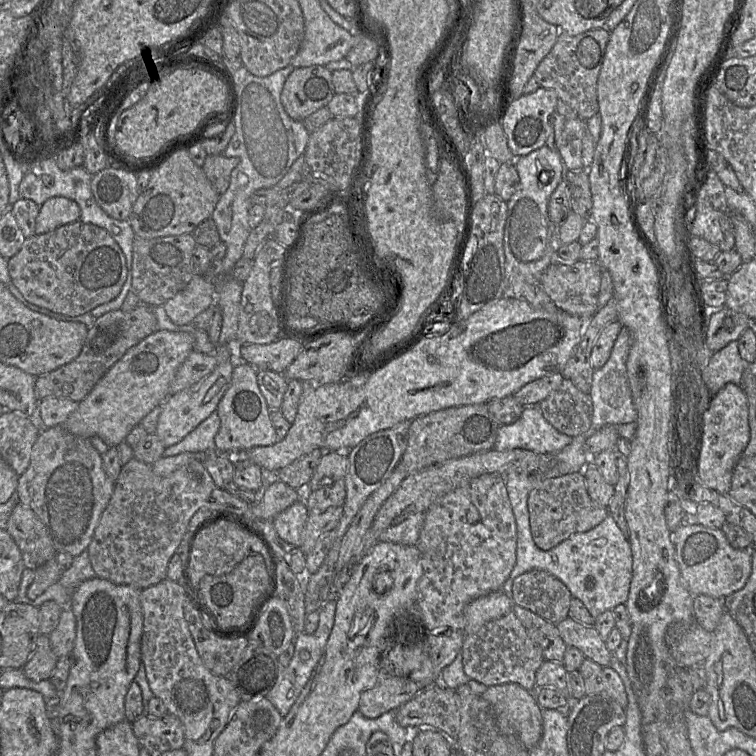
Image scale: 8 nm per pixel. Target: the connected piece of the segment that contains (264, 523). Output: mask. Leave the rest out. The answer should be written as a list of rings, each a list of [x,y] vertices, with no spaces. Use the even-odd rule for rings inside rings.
[[[132,458],[122,466],[112,497],[104,510],[87,548],[96,577],[117,585],[145,589],[167,578],[170,558],[188,532],[188,524],[200,509],[229,510],[261,530],[278,555],[298,576],[306,575],[306,555],[300,547],[282,540],[273,520],[261,520],[252,513],[251,505],[219,488],[203,462],[194,460],[166,477],[156,475],[149,464]]]

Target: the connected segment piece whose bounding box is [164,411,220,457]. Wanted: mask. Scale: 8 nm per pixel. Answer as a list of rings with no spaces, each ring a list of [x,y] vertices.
[[[214,411],[193,431],[177,444],[165,449],[164,456],[176,456],[182,453],[197,453],[215,449],[214,438],[220,428],[220,419]]]

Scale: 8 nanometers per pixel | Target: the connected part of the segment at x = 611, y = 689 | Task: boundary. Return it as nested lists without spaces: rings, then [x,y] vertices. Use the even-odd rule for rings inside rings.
[[[585,658],[578,671],[583,678],[586,695],[606,694],[626,708],[628,697],[624,683],[611,666],[601,666]]]

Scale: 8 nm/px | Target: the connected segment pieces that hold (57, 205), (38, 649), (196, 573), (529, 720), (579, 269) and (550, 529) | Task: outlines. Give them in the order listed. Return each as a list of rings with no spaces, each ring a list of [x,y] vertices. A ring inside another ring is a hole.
[[[55,196],[46,200],[36,218],[35,234],[41,235],[80,219],[81,209],[76,201]]]
[[[40,635],[34,651],[22,667],[22,671],[27,678],[34,682],[48,680],[51,678],[57,662],[58,658],[51,649],[49,636]]]
[[[219,519],[204,527],[196,536],[190,553],[189,575],[199,585],[206,575],[221,576],[230,573],[252,554],[260,554],[269,565],[269,555],[262,542],[246,527],[232,519]]]
[[[517,683],[489,688],[481,697],[494,710],[499,731],[514,736],[530,751],[539,743],[542,733],[542,708],[530,691]]]
[[[578,260],[573,265],[552,263],[542,273],[540,284],[559,310],[590,319],[598,310],[602,267],[597,261]]]
[[[581,472],[544,477],[529,493],[527,505],[533,540],[543,551],[556,547],[572,534],[591,530],[609,514],[607,507],[598,505],[590,498]]]

